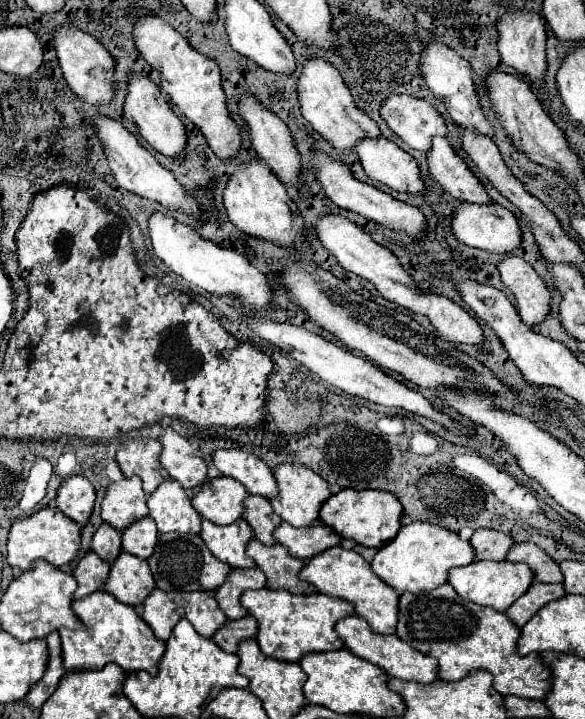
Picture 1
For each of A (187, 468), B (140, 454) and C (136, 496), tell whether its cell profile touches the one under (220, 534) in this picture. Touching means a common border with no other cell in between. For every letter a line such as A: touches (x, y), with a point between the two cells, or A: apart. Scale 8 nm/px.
A: apart
B: apart
C: apart

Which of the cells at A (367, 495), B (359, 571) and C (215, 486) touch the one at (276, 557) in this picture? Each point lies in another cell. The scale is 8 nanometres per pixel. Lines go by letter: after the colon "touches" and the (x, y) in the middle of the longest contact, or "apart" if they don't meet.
A: apart
B: touches (300, 576)
C: apart

